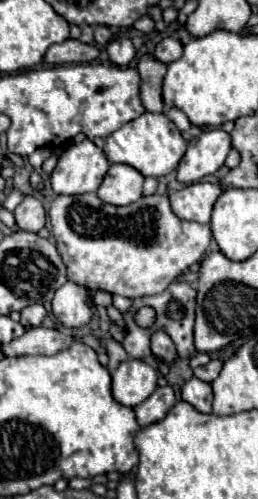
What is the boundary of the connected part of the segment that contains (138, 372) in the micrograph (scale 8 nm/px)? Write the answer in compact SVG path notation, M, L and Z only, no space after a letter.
M128 359L112 373L112 397L126 405L136 407L156 389L158 371L140 359Z

